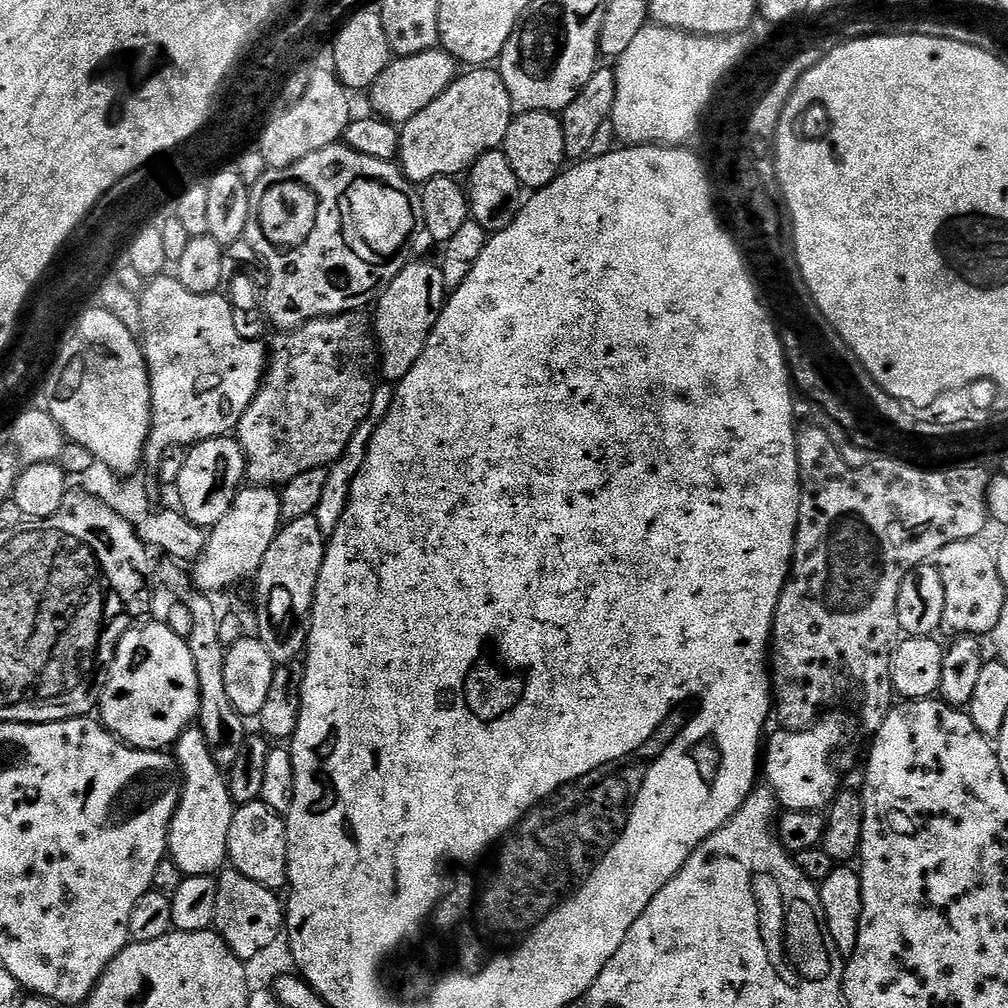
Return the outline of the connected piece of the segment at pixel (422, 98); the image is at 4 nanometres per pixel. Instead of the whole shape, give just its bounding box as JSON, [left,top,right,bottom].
[370,46,457,122]

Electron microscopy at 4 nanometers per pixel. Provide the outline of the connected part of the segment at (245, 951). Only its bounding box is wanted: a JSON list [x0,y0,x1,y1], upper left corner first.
[214,870,286,962]

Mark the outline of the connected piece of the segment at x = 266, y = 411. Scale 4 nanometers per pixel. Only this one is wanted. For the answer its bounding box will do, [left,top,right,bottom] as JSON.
[238,311,378,486]

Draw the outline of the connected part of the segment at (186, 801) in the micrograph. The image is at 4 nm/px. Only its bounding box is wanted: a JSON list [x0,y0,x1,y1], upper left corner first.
[168,726,234,876]

